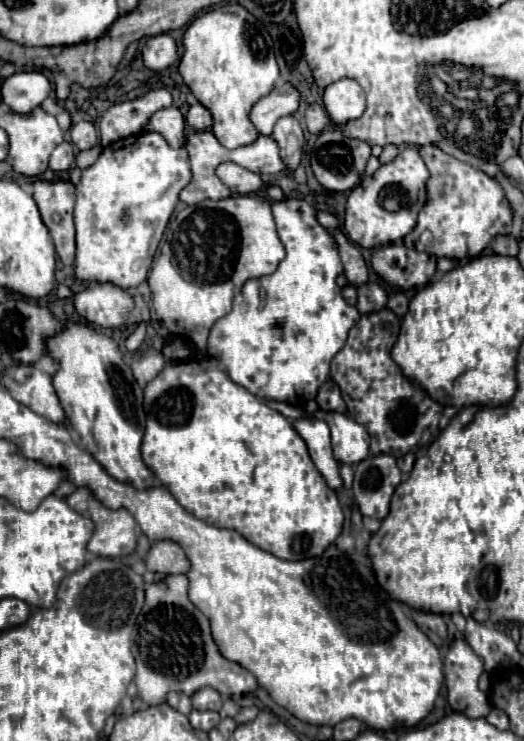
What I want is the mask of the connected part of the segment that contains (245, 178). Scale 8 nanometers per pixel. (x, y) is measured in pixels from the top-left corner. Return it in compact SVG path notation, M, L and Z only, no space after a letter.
M234 162L218 164L216 176L234 194L250 194L250 192L256 192L262 186L262 180L260 180L258 174L242 168L242 166L234 164Z

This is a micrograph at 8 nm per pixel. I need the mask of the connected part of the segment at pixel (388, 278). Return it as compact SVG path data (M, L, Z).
M396 242L374 248L370 264L386 284L412 290L414 286L424 286L434 278L436 260L436 256L426 252L412 256L402 242Z

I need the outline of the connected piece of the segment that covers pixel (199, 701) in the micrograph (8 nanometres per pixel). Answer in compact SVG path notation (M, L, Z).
M202 688L192 696L192 706L196 710L220 710L220 694L214 688Z

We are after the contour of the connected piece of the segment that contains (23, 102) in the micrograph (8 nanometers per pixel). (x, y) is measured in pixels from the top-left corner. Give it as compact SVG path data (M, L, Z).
M40 72L12 74L2 84L2 102L18 114L28 114L38 108L50 94L50 82Z

